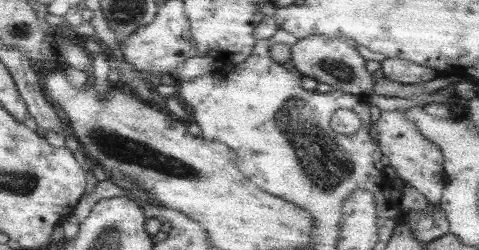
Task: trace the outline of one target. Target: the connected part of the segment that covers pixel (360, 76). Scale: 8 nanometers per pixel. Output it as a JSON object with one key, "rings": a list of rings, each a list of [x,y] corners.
{"rings":[[[312,35],[298,39],[290,48],[292,62],[300,75],[310,77],[318,83],[330,84],[332,88],[348,94],[368,96],[373,92],[374,79],[367,71],[366,60],[351,42]]]}

